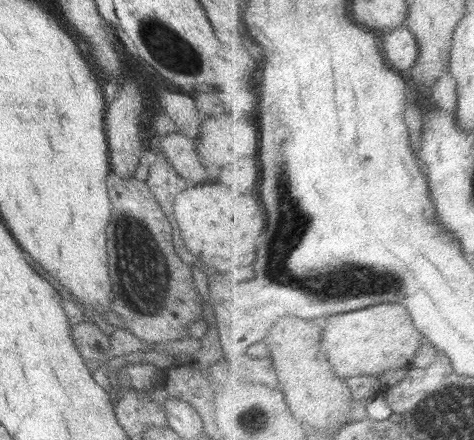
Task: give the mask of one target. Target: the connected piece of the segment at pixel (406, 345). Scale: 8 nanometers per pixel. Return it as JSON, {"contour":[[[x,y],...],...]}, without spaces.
{"contour":[[[380,304],[332,316],[324,332],[324,351],[336,370],[336,378],[350,386],[350,378],[356,376],[385,378],[394,371],[412,367],[425,340],[427,337],[410,316],[409,308],[402,304]]]}

